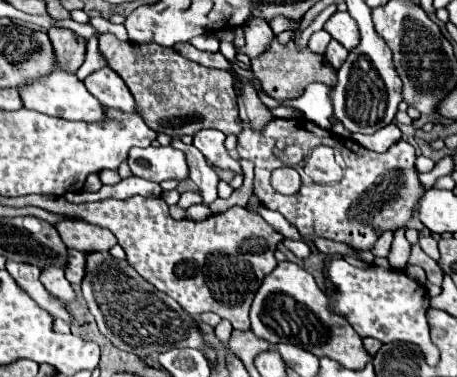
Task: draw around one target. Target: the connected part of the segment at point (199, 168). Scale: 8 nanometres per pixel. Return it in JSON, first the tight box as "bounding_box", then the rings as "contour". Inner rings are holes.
{"bounding_box":[171,137,219,205],"contour":[[[173,137],[171,139],[171,147],[181,149],[187,155],[187,165],[189,165],[189,171],[191,171],[191,181],[199,187],[203,203],[211,205],[217,199],[217,183],[219,183],[217,173],[207,165],[203,153],[197,151],[193,145],[185,145],[181,139]]]}

